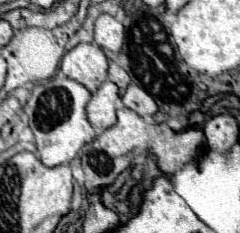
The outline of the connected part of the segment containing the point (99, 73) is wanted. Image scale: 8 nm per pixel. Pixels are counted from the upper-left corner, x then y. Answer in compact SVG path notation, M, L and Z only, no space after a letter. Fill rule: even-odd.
M79 43L69 53L65 53L61 63L61 71L85 85L91 93L95 93L107 79L107 69L109 59L95 43Z

